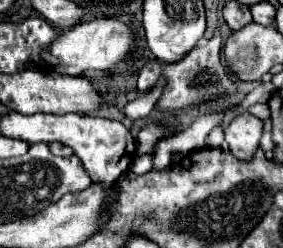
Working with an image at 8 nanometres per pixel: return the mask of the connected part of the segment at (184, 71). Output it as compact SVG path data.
M214 34L206 46L192 48L190 54L176 64L160 64L158 60L146 64L138 74L138 90L140 92L152 90L156 80L164 74L168 78L168 84L162 92L162 98L158 100L158 106L164 110L178 110L178 108L184 108L184 106L190 106L196 102L214 100L220 94L232 94L236 90L236 84L228 74L224 74L220 54L222 54L222 38L220 38L220 34Z

